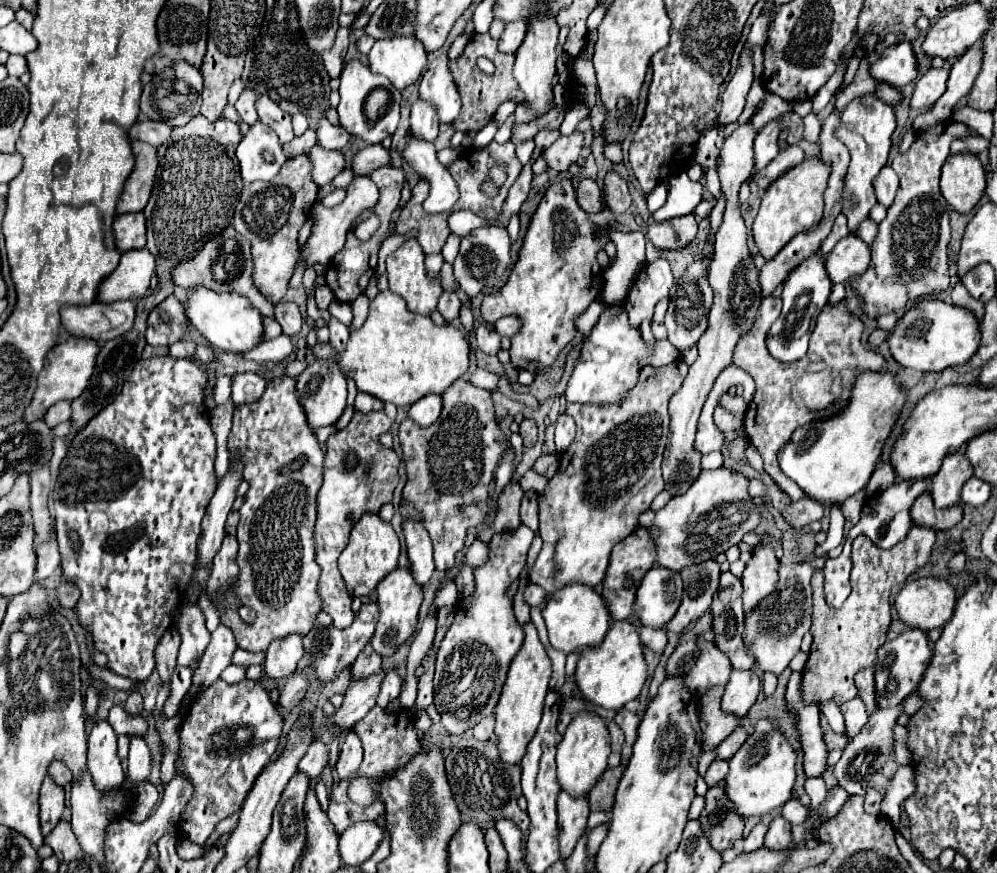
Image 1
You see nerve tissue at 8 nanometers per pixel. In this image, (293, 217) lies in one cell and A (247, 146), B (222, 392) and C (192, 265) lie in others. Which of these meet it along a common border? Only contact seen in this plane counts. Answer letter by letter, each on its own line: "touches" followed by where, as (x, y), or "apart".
A: touches (271, 179)
B: apart
C: touches (252, 264)

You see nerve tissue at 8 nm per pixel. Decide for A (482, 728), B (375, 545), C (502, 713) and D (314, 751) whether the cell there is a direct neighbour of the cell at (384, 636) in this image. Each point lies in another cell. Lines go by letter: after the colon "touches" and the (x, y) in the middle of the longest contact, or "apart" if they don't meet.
A: apart
B: touches (382, 579)
C: apart
D: apart

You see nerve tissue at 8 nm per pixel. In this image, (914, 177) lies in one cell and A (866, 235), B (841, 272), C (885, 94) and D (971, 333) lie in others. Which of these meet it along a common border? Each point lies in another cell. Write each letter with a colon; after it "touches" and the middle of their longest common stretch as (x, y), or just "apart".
A: touches (876, 235)
B: touches (867, 267)
C: apart
D: touches (926, 296)

